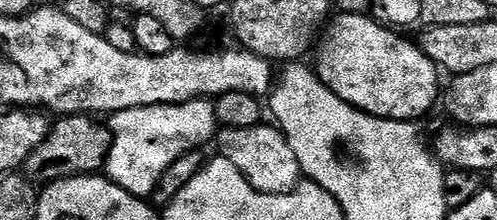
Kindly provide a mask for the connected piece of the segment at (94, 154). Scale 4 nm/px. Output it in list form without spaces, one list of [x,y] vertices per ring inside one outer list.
[[[72,114],[63,116],[52,125],[45,140],[29,156],[25,174],[32,183],[46,184],[78,174],[99,174],[107,165],[111,151],[111,132],[102,121],[91,116]]]

